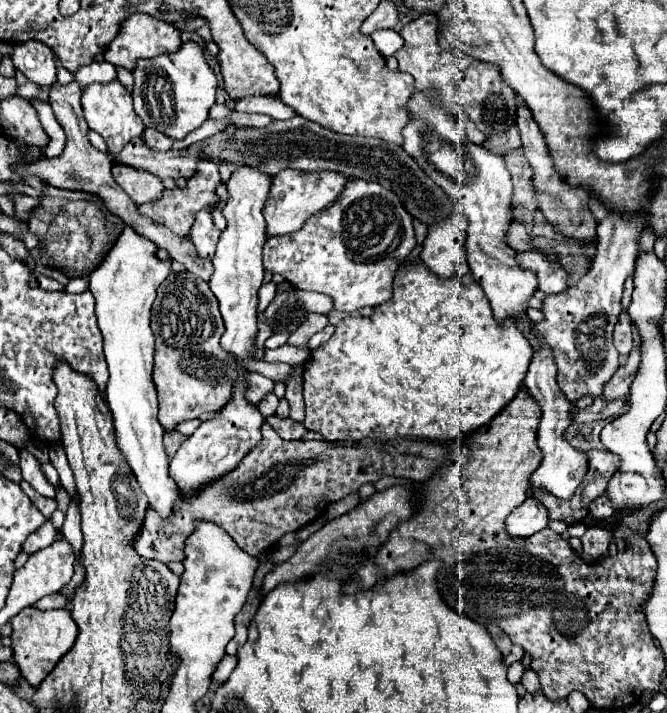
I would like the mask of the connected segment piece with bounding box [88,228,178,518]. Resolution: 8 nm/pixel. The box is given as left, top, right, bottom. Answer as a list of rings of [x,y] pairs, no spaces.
[[[122,230],[106,258],[88,276],[90,292],[96,298],[98,326],[104,336],[104,354],[110,368],[106,386],[106,400],[114,416],[118,448],[124,452],[132,472],[148,496],[148,502],[164,518],[172,514],[178,500],[178,486],[168,474],[168,456],[162,446],[164,430],[158,422],[156,388],[152,384],[152,356],[154,334],[150,328],[150,306],[156,298],[158,286],[170,274],[170,260],[156,256],[158,246],[138,236],[136,232]]]

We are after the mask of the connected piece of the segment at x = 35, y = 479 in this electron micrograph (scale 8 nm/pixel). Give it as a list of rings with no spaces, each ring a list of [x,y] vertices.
[[[20,454],[22,478],[44,498],[56,498],[56,490],[50,486],[46,476],[40,470],[40,462],[32,454]]]

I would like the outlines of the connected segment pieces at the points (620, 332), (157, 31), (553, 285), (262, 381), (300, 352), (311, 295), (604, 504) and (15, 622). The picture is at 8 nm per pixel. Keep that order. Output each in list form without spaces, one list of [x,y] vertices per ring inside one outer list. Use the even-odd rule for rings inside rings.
[[[626,310],[620,312],[618,322],[616,322],[616,330],[614,330],[614,346],[616,350],[626,356],[632,348],[634,348],[634,338],[632,338],[632,320],[628,316]]]
[[[132,14],[128,20],[124,20],[124,30],[120,30],[118,40],[110,44],[104,58],[114,66],[122,66],[132,72],[140,58],[156,58],[160,54],[174,54],[178,52],[180,46],[182,46],[182,40],[180,40],[178,28],[174,28],[172,24],[164,24],[160,20],[154,20],[150,16]]]
[[[522,252],[518,254],[518,260],[524,268],[532,268],[536,272],[538,286],[544,294],[560,294],[568,288],[566,270],[562,266],[552,266],[540,252]]]
[[[250,372],[248,374],[248,390],[246,390],[246,400],[252,404],[252,406],[258,406],[270,392],[274,390],[274,382],[256,372]]]
[[[284,344],[276,350],[266,350],[264,360],[266,362],[286,362],[286,364],[292,364],[292,366],[300,366],[308,356],[310,356],[310,352],[306,348]]]
[[[296,290],[296,294],[300,296],[300,300],[302,300],[304,308],[308,308],[308,312],[330,314],[334,310],[334,302],[330,296],[316,294],[316,292],[302,292],[302,290]]]
[[[600,496],[596,498],[592,504],[590,504],[590,514],[596,518],[596,520],[602,520],[602,518],[610,518],[614,514],[614,506],[612,502],[608,500],[608,496]]]
[[[24,608],[18,616],[12,620],[12,650],[14,650],[14,662],[18,664],[20,672],[24,674],[24,680],[28,680],[30,686],[38,686],[58,664],[58,660],[74,646],[78,636],[78,626],[72,620],[68,610],[36,610],[36,608]]]

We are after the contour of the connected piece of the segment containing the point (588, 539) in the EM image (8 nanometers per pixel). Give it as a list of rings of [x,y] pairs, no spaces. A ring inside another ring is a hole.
[[[590,526],[580,540],[582,540],[584,554],[588,554],[592,558],[602,558],[608,554],[608,544],[612,542],[612,532],[604,526]]]

